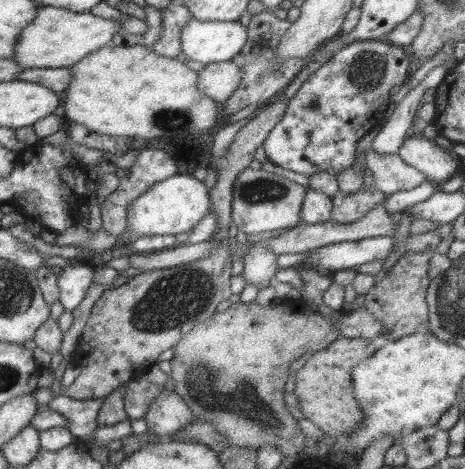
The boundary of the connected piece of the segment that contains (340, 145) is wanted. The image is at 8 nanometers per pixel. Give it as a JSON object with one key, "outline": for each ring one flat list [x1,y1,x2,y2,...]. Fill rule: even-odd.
{"outline":[[380,41,355,42,339,49,328,62,318,67,303,82,287,103,283,118,271,129,264,140,267,159,280,165,287,173,303,173,306,176,328,172,338,175,350,167,356,159,357,143,372,129,384,123,384,114,391,102,390,91,408,80,408,65,412,60,409,51,402,46]]}

